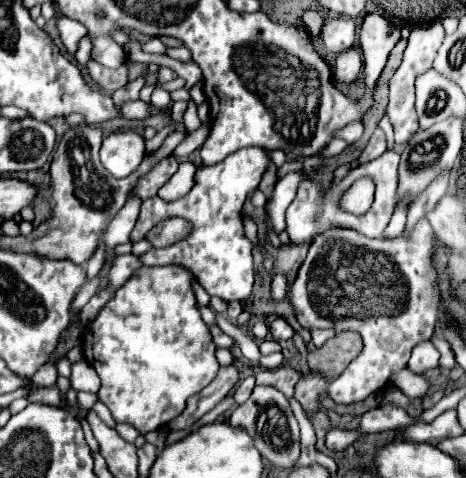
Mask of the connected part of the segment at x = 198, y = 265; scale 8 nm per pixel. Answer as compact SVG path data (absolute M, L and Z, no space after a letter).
M242 148L213 166L200 164L194 176L196 184L184 198L164 202L160 196L152 196L144 200L136 226L130 234L132 242L146 238L146 234L154 228L154 216L182 216L192 224L192 232L186 238L140 256L144 266L178 264L188 268L210 296L218 296L226 302L240 302L248 298L254 284L254 266L252 242L244 234L242 204L248 198L248 192L256 190L268 160L270 158L262 148Z

